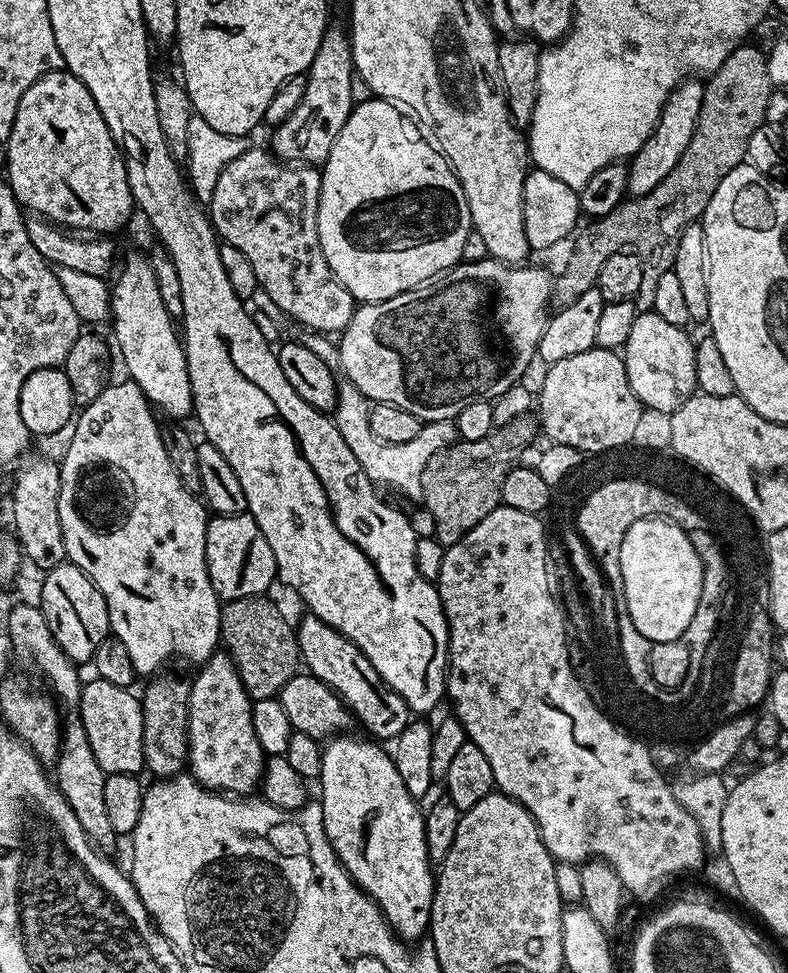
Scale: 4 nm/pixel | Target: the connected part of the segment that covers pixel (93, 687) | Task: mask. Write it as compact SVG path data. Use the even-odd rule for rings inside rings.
M99 678L85 683L80 690L78 715L86 730L86 738L90 742L90 750L94 750L94 758L98 758L98 766L102 766L105 774L126 774L136 776L145 771L144 747L142 746L142 710L144 705L135 691L114 686L114 682L106 682Z

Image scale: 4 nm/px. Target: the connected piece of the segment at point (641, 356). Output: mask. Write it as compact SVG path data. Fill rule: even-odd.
M640 314L630 329L630 338L622 355L626 378L645 409L671 414L685 404L697 391L693 337L684 337L684 328L668 324L666 318L655 314Z

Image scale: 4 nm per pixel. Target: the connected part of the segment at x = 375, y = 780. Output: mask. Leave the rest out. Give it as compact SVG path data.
M336 740L324 748L324 757L322 758L322 770L320 771L320 779L318 787L320 787L320 796L318 802L324 807L324 829L328 835L328 841L332 843L332 849L336 851L336 857L340 860L340 864L344 867L352 881L366 895L373 900L384 914L388 927L396 933L401 941L407 940L419 941L420 935L427 933L430 928L432 918L432 894L434 891L434 868L428 859L428 847L426 846L426 838L424 837L424 817L425 813L419 808L417 801L406 790L406 786L402 786L402 778L398 774L398 770L394 766L391 755L387 751L383 752L381 745L376 742L367 744L364 740Z

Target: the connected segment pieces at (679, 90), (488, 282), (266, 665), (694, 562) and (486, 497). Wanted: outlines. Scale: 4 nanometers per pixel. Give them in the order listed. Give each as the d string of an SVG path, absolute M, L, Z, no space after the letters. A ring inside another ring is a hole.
M690 78L670 93L650 138L646 138L644 145L627 161L629 197L650 194L650 190L654 190L654 186L658 186L658 182L662 182L662 178L666 178L666 174L678 166L678 158L686 154L686 146L690 146L690 138L694 138L694 130L698 126L704 97L704 84L698 81Z
M491 258L469 260L448 269L439 279L427 286L412 288L409 292L403 292L389 300L361 303L353 311L350 322L346 325L338 340L340 349L339 367L344 368L343 375L363 396L368 397L369 401L377 404L389 404L390 406L402 406L402 410L410 410L410 414L414 414L421 422L431 422L433 420L455 421L458 413L466 406L470 406L470 402L492 400L495 392L502 393L510 390L515 384L519 384L525 379L523 377L524 371L531 366L532 359L534 361L537 359L540 339L544 333L546 323L546 313L550 308L553 277L551 275L547 276L540 268L528 267L502 264L499 260Z
M267 595L229 600L220 610L220 638L223 651L236 663L242 686L253 702L279 697L280 691L301 671L296 628L280 613Z
M655 518L634 522L626 530L626 538L622 538L620 565L626 590L626 606L638 634L656 644L678 638L678 634L682 634L682 630L690 626L690 618L694 618L694 610L706 587L702 562L694 550L691 535L669 519Z
M520 418L503 429L503 436L494 434L486 439L458 440L437 451L426 469L422 470L421 501L434 519L433 539L448 547L458 542L474 526L501 505L502 483L514 467L518 451L525 448L538 432L535 421Z

